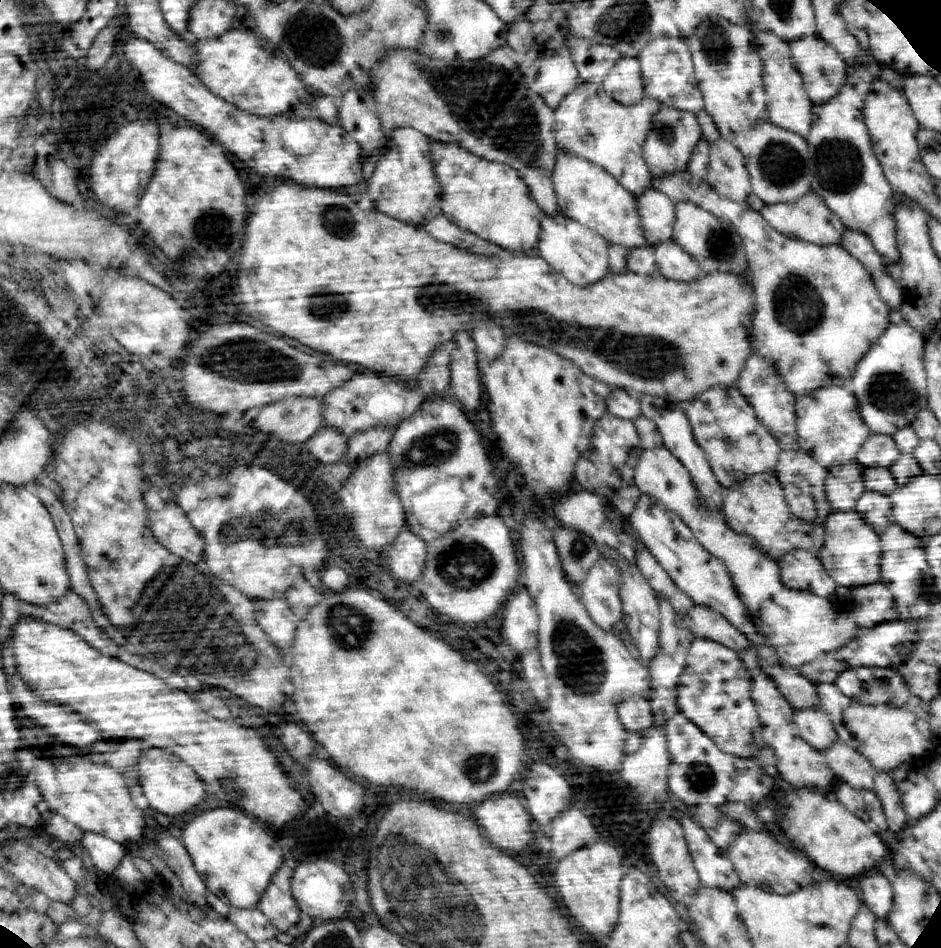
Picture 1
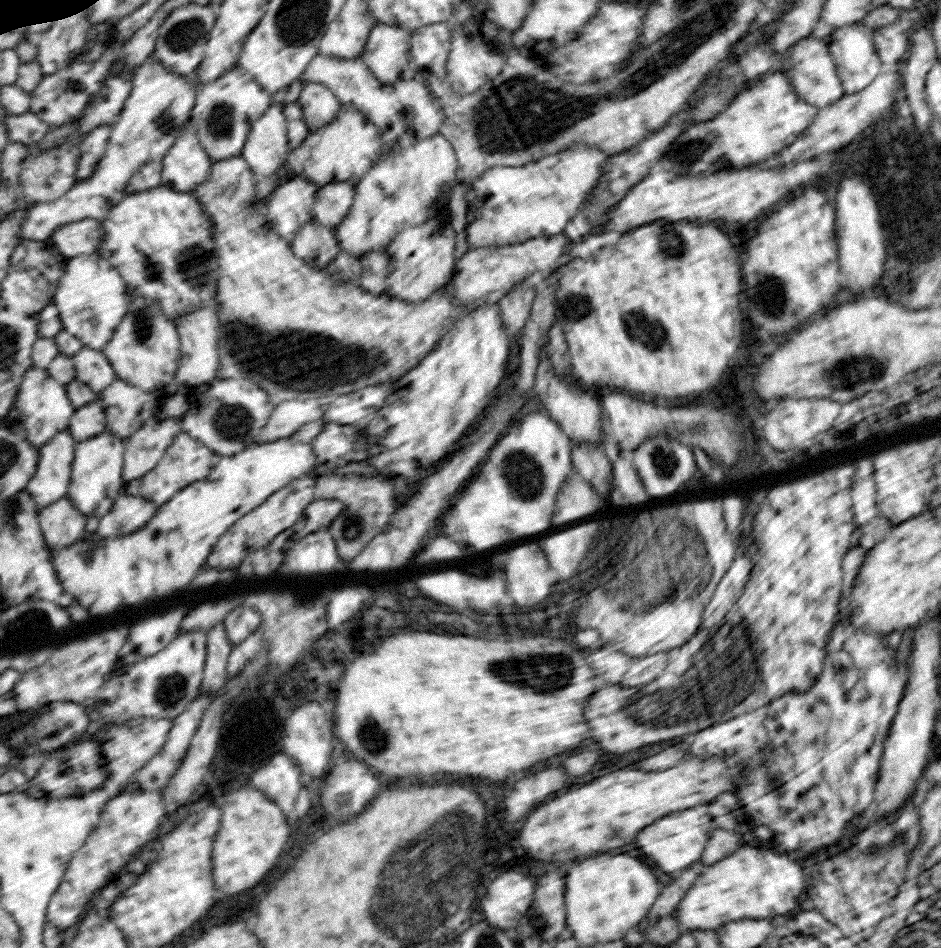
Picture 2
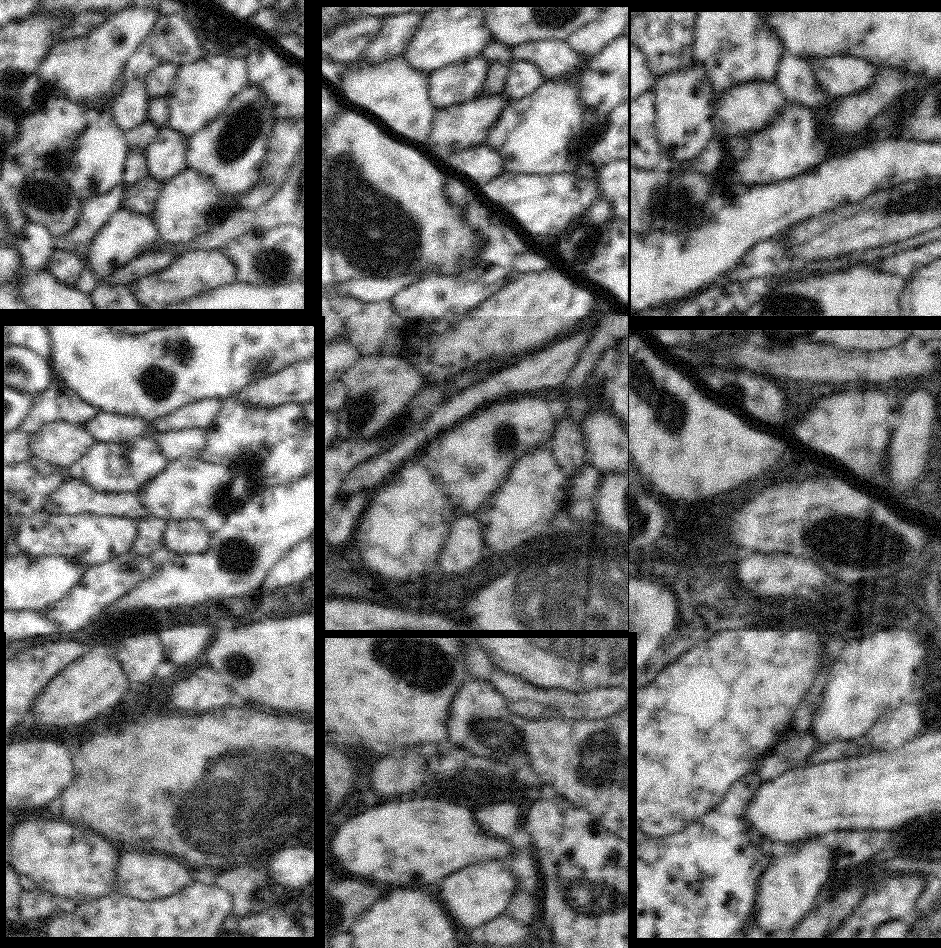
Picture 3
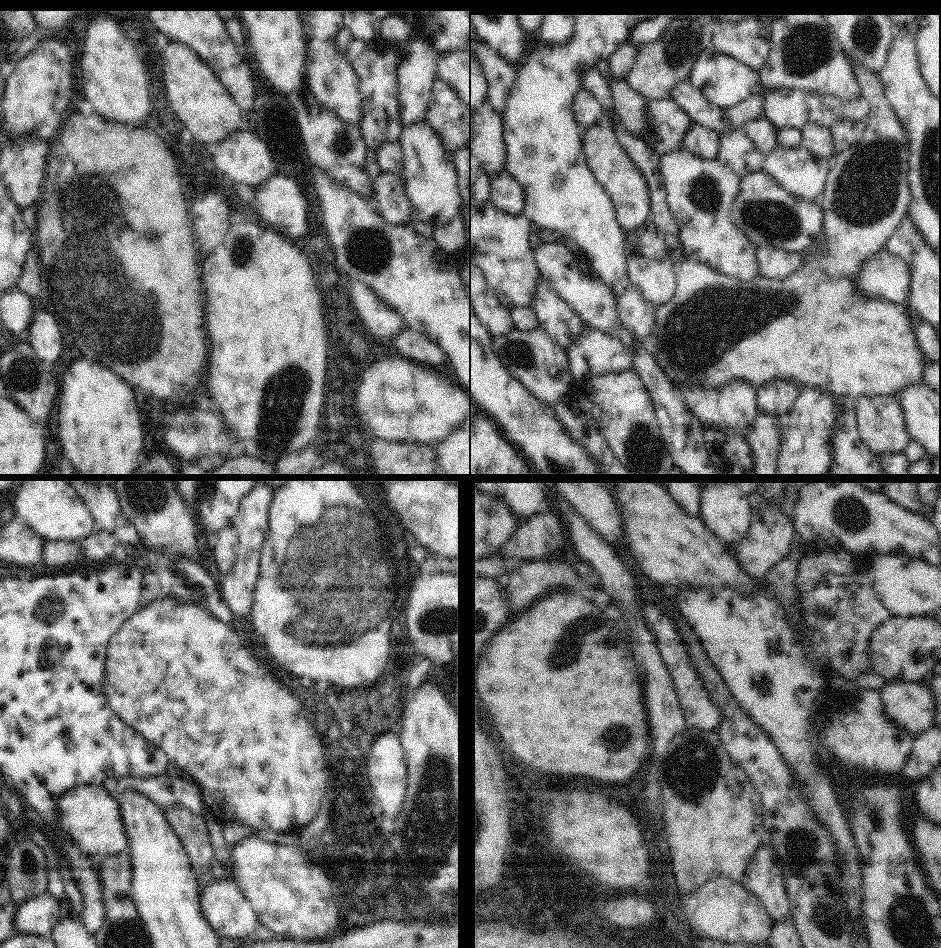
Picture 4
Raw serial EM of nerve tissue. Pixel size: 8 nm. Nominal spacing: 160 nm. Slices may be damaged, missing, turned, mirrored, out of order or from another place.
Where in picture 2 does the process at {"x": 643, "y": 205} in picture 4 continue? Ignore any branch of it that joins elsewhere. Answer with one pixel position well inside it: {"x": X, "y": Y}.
{"x": 188, "y": 460}

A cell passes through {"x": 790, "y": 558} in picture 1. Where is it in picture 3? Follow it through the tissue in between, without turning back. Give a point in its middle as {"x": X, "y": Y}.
{"x": 116, "y": 299}

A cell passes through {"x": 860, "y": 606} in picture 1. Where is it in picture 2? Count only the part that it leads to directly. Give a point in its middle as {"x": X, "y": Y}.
{"x": 61, "y": 523}

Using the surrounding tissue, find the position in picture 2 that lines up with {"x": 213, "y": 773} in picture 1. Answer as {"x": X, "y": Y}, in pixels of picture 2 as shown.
{"x": 651, "y": 817}

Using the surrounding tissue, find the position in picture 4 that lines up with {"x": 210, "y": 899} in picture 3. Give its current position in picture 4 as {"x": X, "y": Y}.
{"x": 5, "y": 266}

